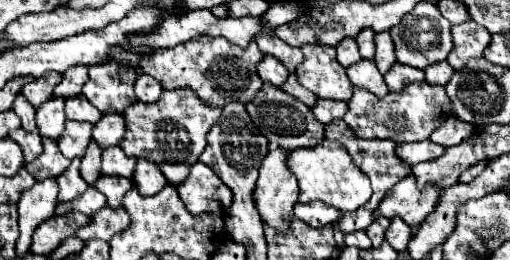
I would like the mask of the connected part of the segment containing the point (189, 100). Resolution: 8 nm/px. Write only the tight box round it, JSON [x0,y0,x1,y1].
[119,90,221,184]

